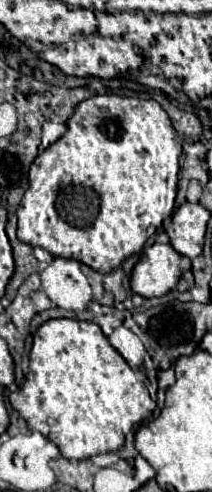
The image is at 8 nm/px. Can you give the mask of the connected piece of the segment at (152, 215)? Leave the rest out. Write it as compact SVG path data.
M98 94L80 102L68 120L66 134L48 146L30 166L30 186L18 206L18 240L40 246L52 256L74 258L108 274L128 256L142 250L160 220L174 210L182 138L156 100Z

